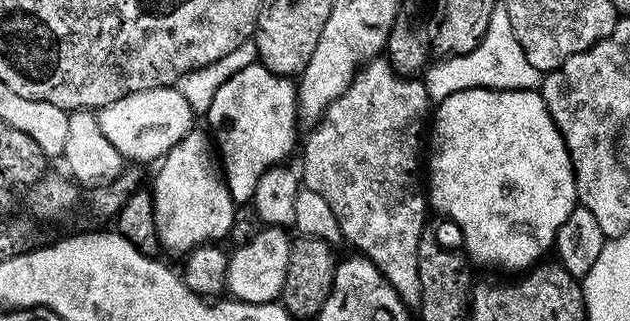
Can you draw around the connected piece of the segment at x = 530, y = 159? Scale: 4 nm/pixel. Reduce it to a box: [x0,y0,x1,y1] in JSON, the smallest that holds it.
[428,86,579,272]

